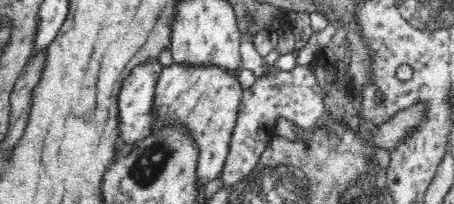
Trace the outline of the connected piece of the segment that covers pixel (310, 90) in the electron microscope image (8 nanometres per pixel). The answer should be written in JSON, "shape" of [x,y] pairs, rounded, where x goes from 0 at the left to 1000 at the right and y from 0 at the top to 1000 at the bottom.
{"shape":[[[588,319],[586,358],[566,382],[553,426],[535,441],[504,755],[487,843],[493,892],[489,922],[522,902],[566,824],[568,784],[581,750],[593,681],[606,657],[604,623],[615,574],[641,578],[683,652],[681,627],[694,618],[714,539],[714,446],[707,441],[696,363],[681,338],[681,319],[654,319],[639,348]]]}

